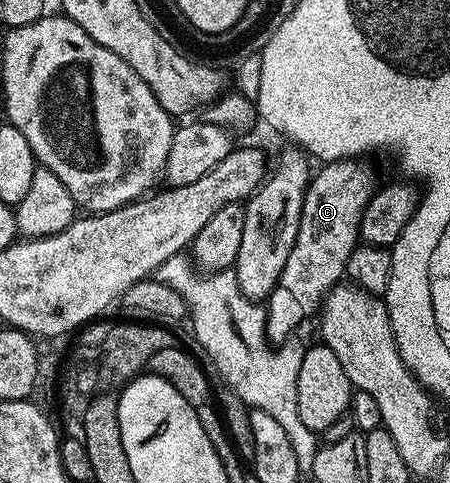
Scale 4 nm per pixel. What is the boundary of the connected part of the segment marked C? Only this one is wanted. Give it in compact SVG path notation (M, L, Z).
M342 158L339 162L320 165L312 173L293 252L289 252L289 260L285 260L273 292L265 300L267 336L272 343L288 341L294 335L291 333L322 307L324 298L346 275L347 261L359 242L361 212L377 189L375 174L365 163Z

